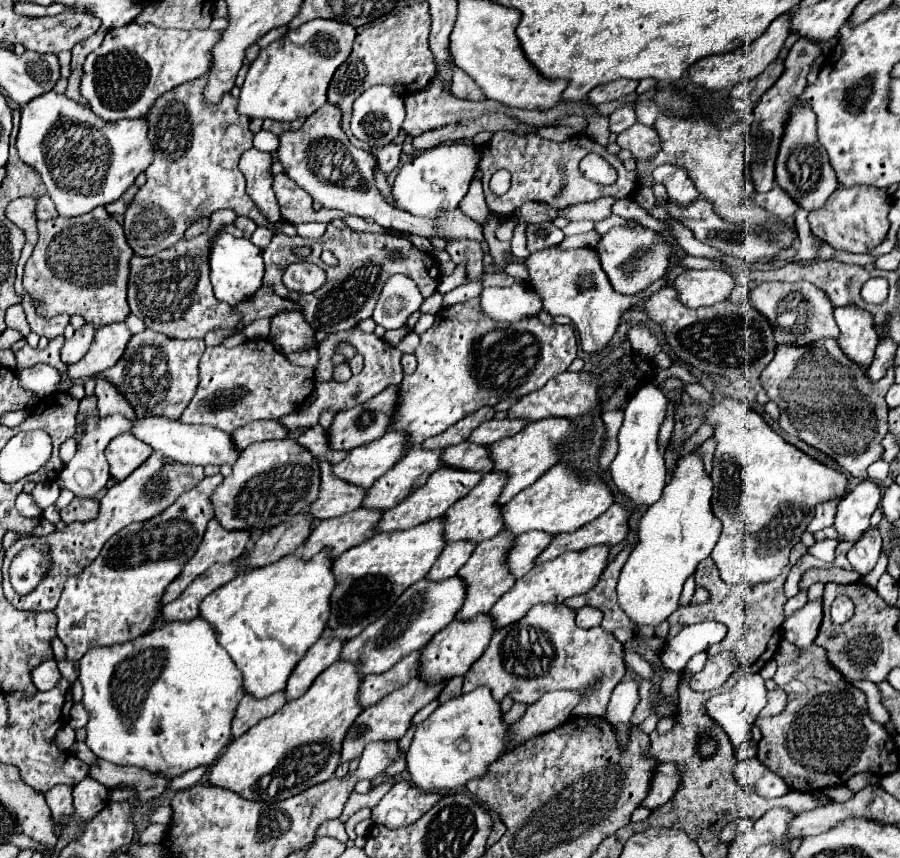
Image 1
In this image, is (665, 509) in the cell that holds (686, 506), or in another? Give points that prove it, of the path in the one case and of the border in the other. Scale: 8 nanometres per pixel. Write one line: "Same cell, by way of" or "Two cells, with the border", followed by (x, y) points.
Same cell, by way of (676, 505)

